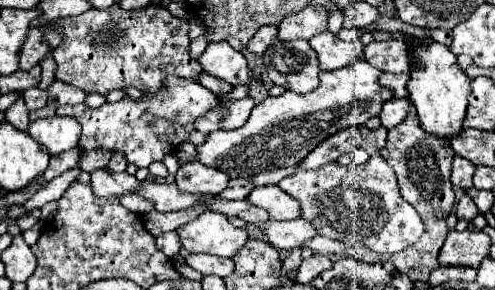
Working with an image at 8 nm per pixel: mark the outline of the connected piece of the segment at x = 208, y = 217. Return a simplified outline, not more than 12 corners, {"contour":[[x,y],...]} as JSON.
{"contour":[[204,211],[176,229],[190,253],[234,257],[246,229]]}

